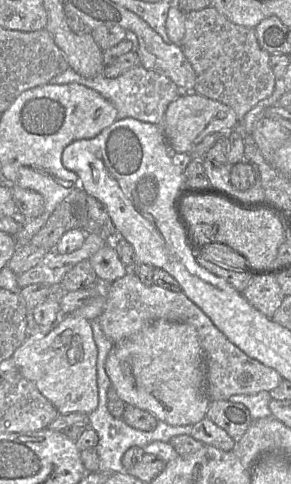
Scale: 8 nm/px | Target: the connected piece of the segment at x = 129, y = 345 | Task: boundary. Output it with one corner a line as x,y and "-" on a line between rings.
167,320
155,321
136,334
113,345
105,364
111,386
126,403
148,411
159,421
172,426
193,426
204,417
210,399
206,385
206,363
197,330
190,324

